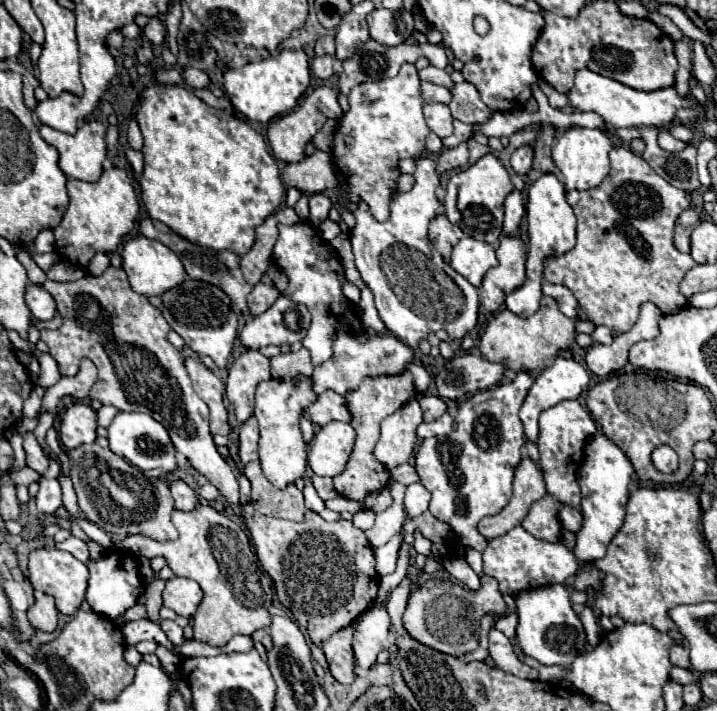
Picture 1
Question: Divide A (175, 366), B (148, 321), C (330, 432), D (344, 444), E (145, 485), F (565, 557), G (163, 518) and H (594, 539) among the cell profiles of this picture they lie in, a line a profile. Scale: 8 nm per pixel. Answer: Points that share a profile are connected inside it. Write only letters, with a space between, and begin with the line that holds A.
A B
C D
E G
F
H

